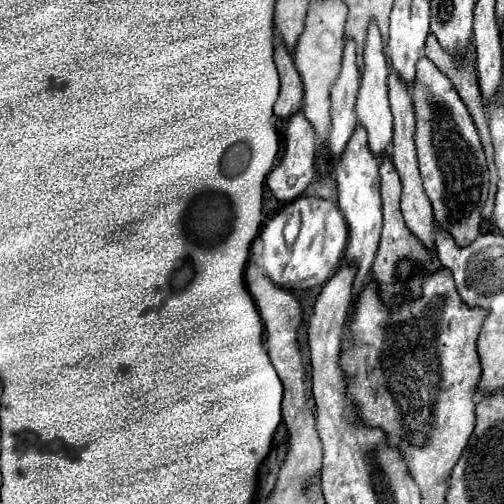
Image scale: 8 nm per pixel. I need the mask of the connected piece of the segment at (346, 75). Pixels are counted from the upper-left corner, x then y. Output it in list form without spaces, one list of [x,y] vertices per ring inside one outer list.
[[[347,40],[343,52],[343,68],[331,88],[333,124],[329,134],[329,150],[335,158],[345,152],[345,146],[359,124],[355,116],[355,100],[359,92],[359,68],[355,64],[355,52],[355,44]]]

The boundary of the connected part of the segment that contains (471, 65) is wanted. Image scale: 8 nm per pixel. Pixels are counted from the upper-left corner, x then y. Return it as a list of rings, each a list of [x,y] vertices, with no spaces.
[[[433,34],[427,36],[427,42],[425,42],[425,56],[453,82],[457,94],[461,96],[461,100],[465,102],[475,126],[477,126],[477,132],[479,132],[479,138],[481,138],[481,144],[483,144],[483,150],[485,150],[485,156],[487,156],[487,166],[489,166],[489,172],[491,172],[491,186],[489,186],[489,198],[487,198],[487,204],[483,208],[483,218],[489,220],[493,216],[493,200],[495,200],[495,190],[497,190],[497,170],[495,170],[495,164],[493,164],[493,146],[491,146],[491,136],[489,136],[489,126],[487,126],[487,112],[485,112],[485,106],[483,106],[483,98],[481,98],[481,92],[479,92],[479,84],[477,84],[477,76],[475,76],[475,48],[471,46],[471,52],[467,54],[467,62],[461,62],[457,60],[455,56],[447,54],[437,38]]]

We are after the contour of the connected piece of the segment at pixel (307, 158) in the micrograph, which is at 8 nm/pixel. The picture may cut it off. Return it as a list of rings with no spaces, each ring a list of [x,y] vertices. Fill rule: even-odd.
[[[297,112],[293,114],[289,120],[287,120],[287,134],[285,134],[285,154],[283,154],[283,160],[277,168],[271,170],[271,174],[267,176],[267,186],[271,188],[273,196],[279,200],[279,202],[291,202],[295,200],[297,196],[303,194],[303,190],[311,184],[313,180],[313,174],[315,174],[315,130],[311,128],[309,120],[303,116],[303,112]],[[289,178],[295,178],[295,184],[289,186]]]

